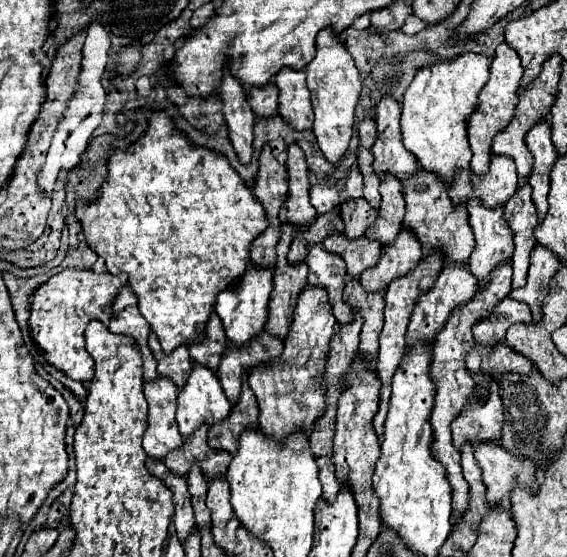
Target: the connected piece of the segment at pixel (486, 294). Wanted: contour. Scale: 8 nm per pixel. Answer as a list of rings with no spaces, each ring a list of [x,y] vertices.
[[[505,263],[505,265],[499,265],[491,273],[491,283],[485,289],[479,289],[467,305],[455,309],[451,313],[447,325],[435,337],[435,345],[433,345],[433,363],[429,367],[429,375],[433,375],[437,399],[433,403],[433,415],[429,417],[429,423],[433,427],[433,457],[439,463],[443,463],[443,467],[447,471],[447,479],[451,483],[453,523],[457,523],[457,515],[461,515],[461,511],[465,511],[465,507],[469,507],[469,485],[465,483],[465,477],[461,473],[459,451],[451,443],[451,421],[453,421],[453,415],[457,415],[457,411],[461,411],[461,405],[465,405],[469,401],[469,391],[473,389],[473,379],[465,369],[465,355],[475,345],[471,327],[473,327],[473,323],[477,323],[477,319],[483,319],[485,315],[489,315],[489,311],[493,311],[493,307],[497,307],[497,303],[501,299],[505,299],[505,295],[509,295],[509,291],[511,291],[511,265]]]

